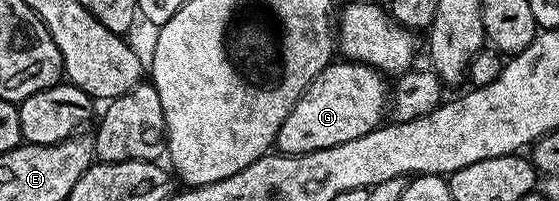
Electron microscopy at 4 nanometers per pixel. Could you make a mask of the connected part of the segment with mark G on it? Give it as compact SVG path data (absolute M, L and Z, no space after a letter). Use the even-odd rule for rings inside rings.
M335 60L308 84L304 96L296 100L296 108L288 112L288 120L280 124L276 143L284 154L311 154L324 148L356 140L383 125L382 113L388 110L388 84L382 71L362 62Z

